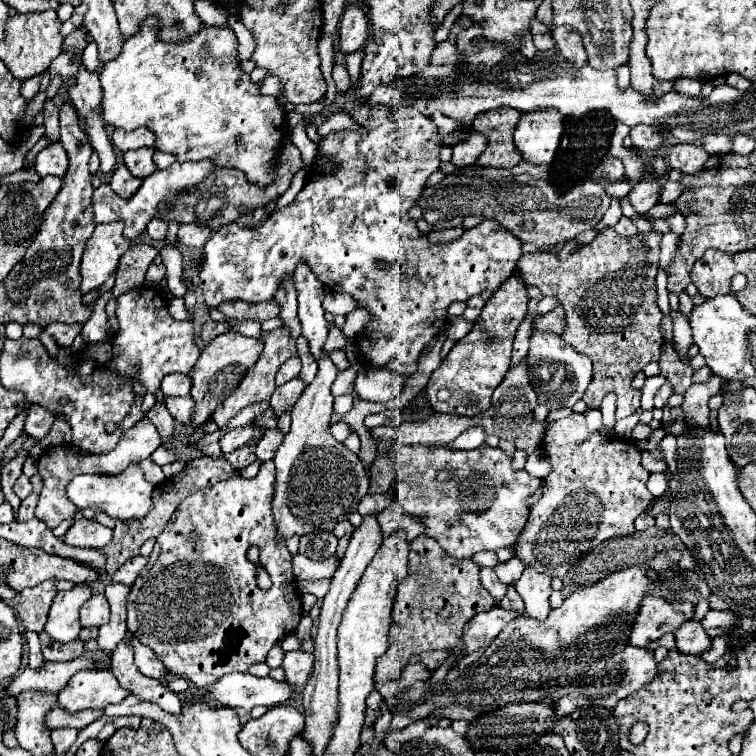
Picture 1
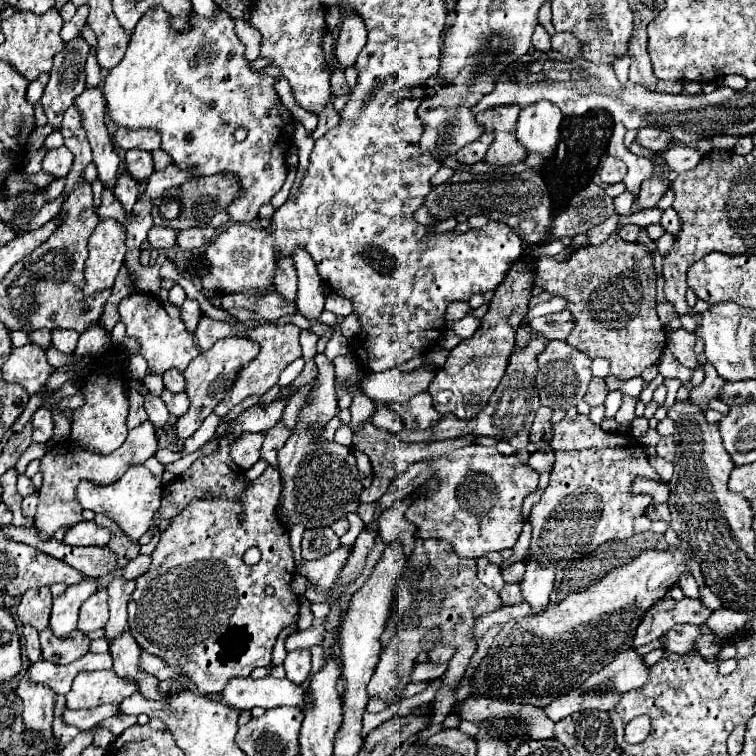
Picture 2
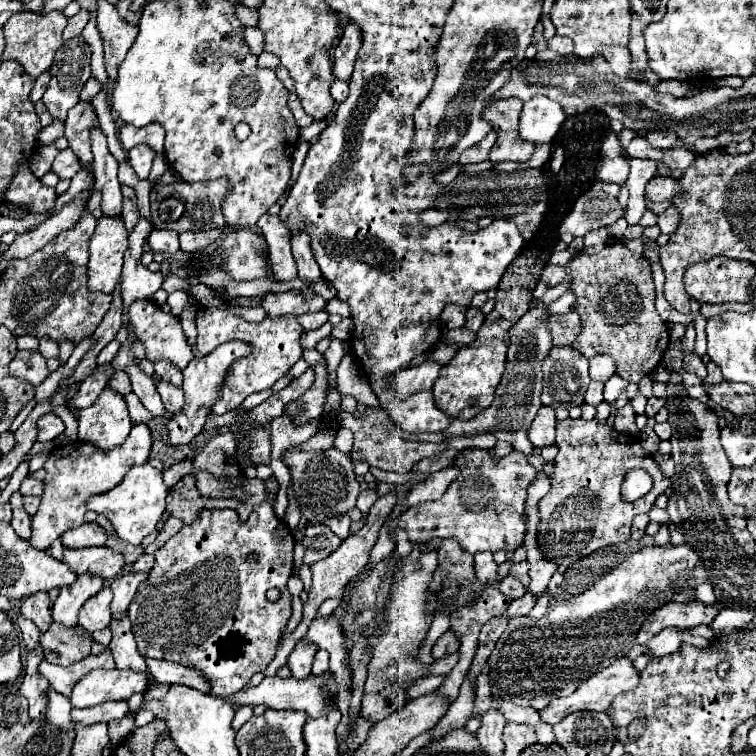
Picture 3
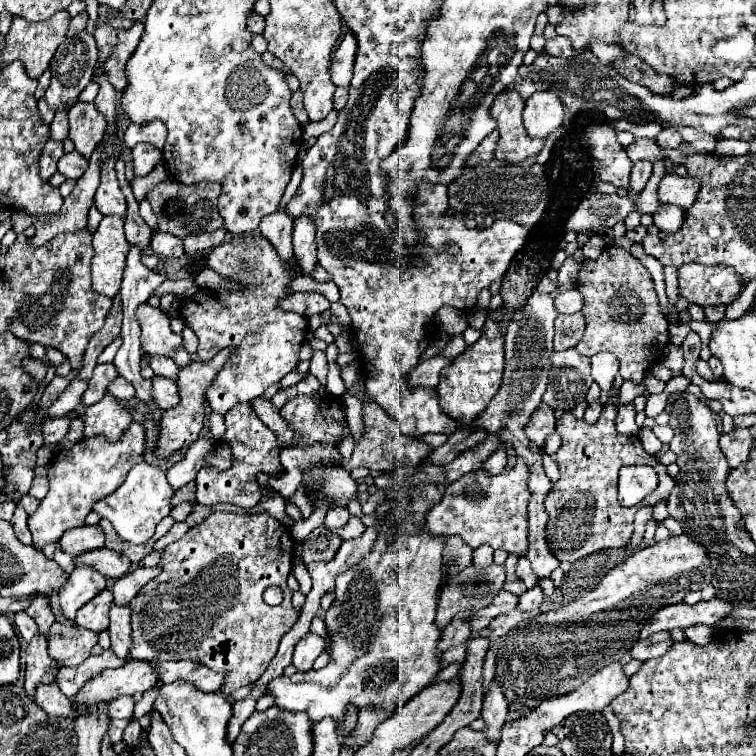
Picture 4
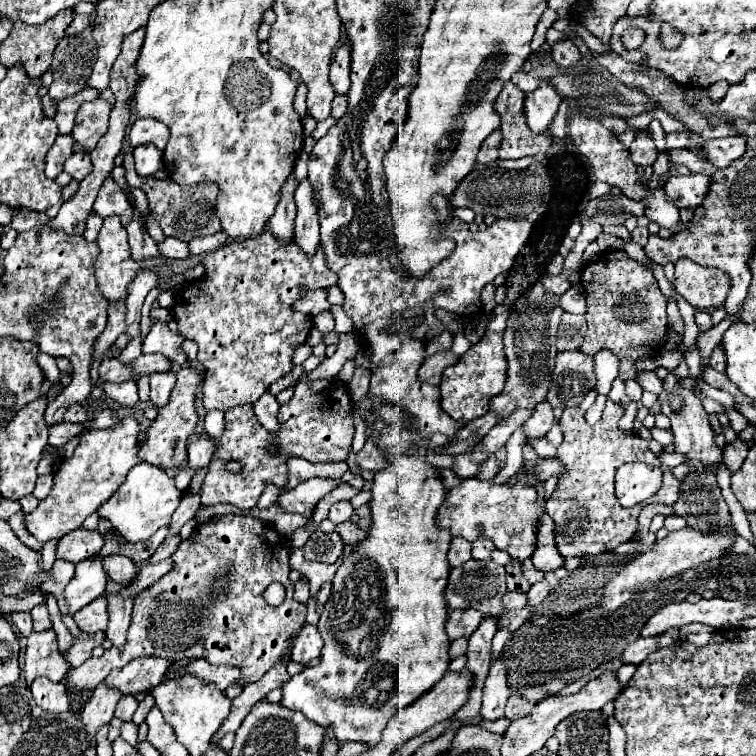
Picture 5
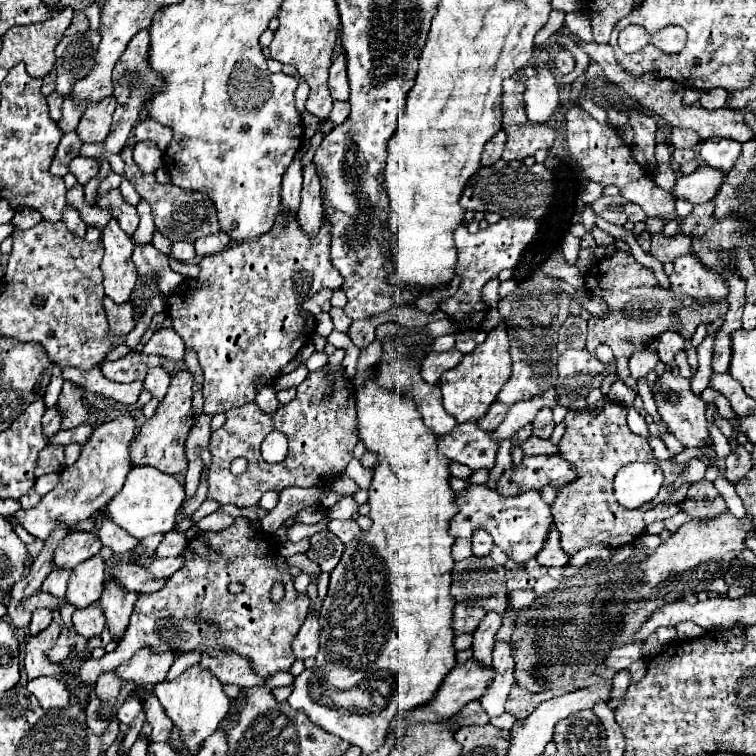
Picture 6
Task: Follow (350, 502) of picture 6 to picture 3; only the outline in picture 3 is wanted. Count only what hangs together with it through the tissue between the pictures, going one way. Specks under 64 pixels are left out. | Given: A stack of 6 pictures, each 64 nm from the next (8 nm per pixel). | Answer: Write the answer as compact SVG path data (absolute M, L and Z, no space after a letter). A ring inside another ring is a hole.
M340 514L340 516L336 516L336 518L330 518L330 520L326 520L324 524L330 526L330 530L332 530L338 538L342 538L342 540L350 536L350 524L352 524L352 520L350 520L348 514Z

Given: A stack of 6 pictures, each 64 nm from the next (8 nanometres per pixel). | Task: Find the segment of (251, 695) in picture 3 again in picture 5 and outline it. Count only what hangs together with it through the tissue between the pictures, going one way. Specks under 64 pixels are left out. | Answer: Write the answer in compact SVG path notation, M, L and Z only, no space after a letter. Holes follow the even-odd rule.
M368 396L360 402L362 418L368 424L368 432L372 432L372 422L382 418L390 422L384 428L378 444L386 450L386 458L390 462L388 468L376 472L372 486L372 518L374 524L350 558L338 568L332 582L332 596L324 606L324 612L318 622L318 630L324 640L322 662L314 668L304 668L288 682L280 686L282 700L290 710L300 710L308 720L320 726L334 726L334 736L344 740L360 740L368 746L374 746L380 740L382 728L386 722L402 708L412 704L418 696L428 692L448 668L448 636L444 630L446 624L446 602L444 588L448 582L448 560L446 552L452 536L446 530L440 530L434 522L436 510L444 504L446 488L438 480L438 468L424 462L424 452L428 446L426 438L420 438L406 430L406 414L394 404L380 404L370 400ZM376 406L376 412L370 416L368 408ZM410 444L418 444L418 454L406 456Z

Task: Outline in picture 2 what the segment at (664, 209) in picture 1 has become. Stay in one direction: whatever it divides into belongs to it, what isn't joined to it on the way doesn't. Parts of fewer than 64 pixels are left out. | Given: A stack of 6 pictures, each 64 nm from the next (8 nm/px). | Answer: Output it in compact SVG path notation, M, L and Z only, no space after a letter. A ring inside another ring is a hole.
M652 208L652 210L640 210L636 214L630 214L630 216L620 216L620 226L622 224L638 224L638 226L650 226L650 224L656 224L662 216L662 210L660 208Z

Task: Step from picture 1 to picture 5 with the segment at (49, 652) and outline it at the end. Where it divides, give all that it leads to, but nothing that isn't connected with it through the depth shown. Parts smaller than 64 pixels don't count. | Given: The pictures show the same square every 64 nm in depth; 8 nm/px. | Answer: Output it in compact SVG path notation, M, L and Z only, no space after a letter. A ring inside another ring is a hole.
M80 632L80 636L76 636L76 638L72 640L72 646L64 652L66 662L68 662L70 666L74 666L74 668L80 666L80 664L84 664L84 662L90 658L92 650L102 644L104 636L106 636L104 632L96 632L96 634Z

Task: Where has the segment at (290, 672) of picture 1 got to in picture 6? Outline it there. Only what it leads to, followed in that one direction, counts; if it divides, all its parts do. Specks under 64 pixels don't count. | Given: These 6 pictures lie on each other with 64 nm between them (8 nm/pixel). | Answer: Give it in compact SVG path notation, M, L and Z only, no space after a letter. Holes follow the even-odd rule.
M308 616L306 622L302 624L300 632L296 634L294 642L292 642L292 650L294 650L296 658L306 660L306 658L314 658L316 656L318 646L320 646L320 642L318 642L320 634L318 634L318 630L320 630L320 626L318 626L316 616L314 618Z

